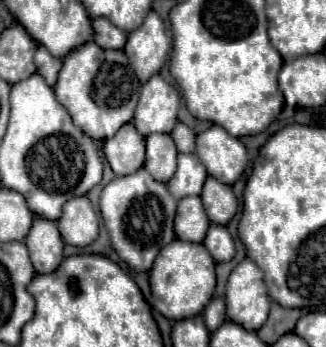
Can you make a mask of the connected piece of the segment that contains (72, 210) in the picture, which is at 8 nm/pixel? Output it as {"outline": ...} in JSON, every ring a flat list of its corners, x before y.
{"outline":[[88,197,70,199,64,205,62,217,56,221,62,239,76,247,88,247,98,237,98,217,88,201]]}

